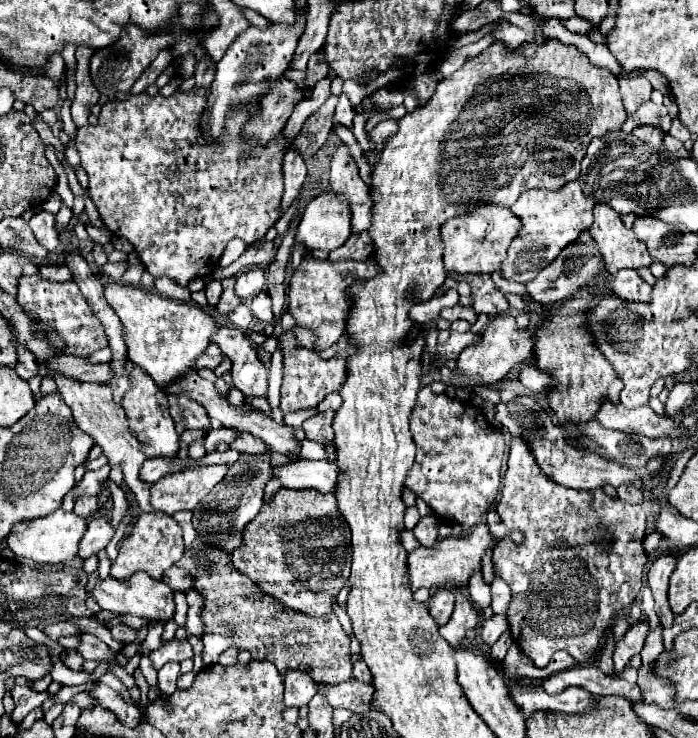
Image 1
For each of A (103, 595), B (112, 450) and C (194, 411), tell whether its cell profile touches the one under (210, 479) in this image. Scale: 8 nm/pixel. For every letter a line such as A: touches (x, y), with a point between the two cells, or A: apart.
A: apart
B: touches (149, 497)
C: apart

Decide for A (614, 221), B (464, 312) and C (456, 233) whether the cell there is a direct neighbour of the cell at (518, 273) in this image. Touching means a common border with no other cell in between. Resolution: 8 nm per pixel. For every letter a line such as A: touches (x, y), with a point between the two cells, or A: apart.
A: touches (593, 216)
B: apart
C: touches (514, 236)

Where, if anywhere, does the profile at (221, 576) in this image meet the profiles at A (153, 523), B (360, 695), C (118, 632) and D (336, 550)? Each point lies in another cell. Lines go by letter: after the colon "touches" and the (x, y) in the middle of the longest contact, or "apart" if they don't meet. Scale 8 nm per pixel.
A: touches (181, 557)
B: touches (334, 684)
C: apart
D: touches (272, 596)

